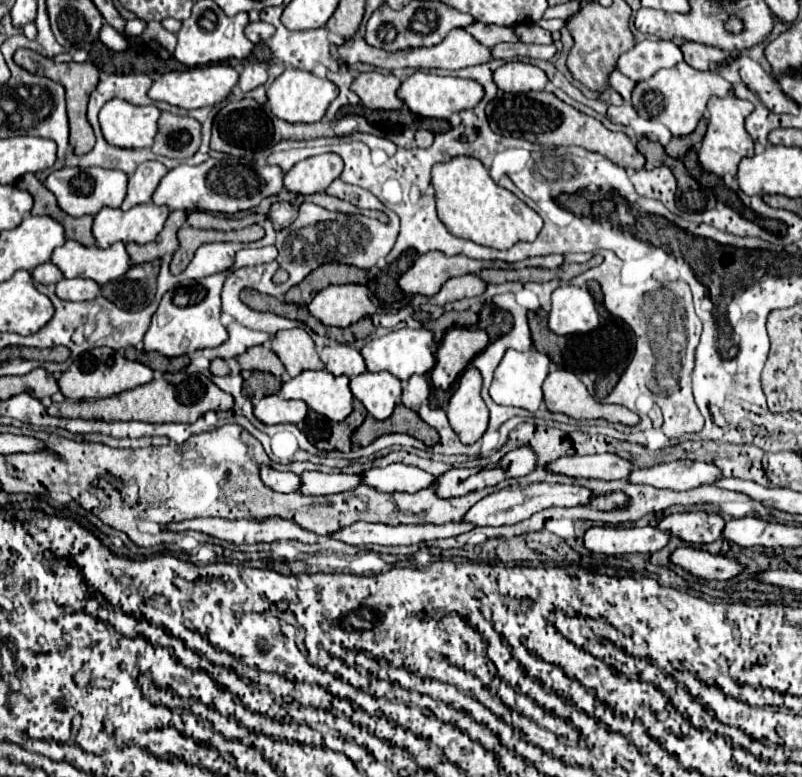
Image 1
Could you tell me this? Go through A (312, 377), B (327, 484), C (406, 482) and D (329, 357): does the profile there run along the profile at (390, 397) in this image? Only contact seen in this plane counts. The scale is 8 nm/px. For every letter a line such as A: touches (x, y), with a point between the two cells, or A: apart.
A: touches (350, 388)
B: apart
C: apart
D: touches (358, 374)

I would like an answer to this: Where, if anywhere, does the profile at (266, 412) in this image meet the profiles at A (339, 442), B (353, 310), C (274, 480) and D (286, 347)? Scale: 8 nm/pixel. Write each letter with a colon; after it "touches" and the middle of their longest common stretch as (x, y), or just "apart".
A: touches (305, 416)
B: apart
C: apart
D: apart

